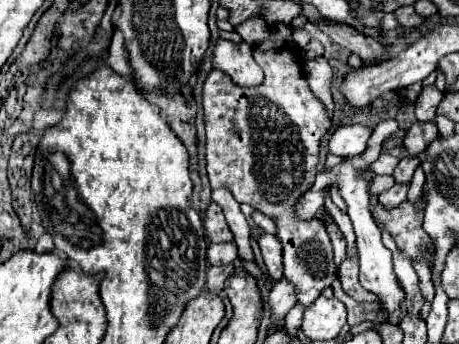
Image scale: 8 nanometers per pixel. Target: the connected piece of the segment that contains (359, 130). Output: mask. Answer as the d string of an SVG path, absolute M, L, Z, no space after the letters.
M362 123L342 125L332 133L328 149L332 155L340 155L340 157L360 155L366 149L370 135L372 135L372 127L368 125L362 125Z

